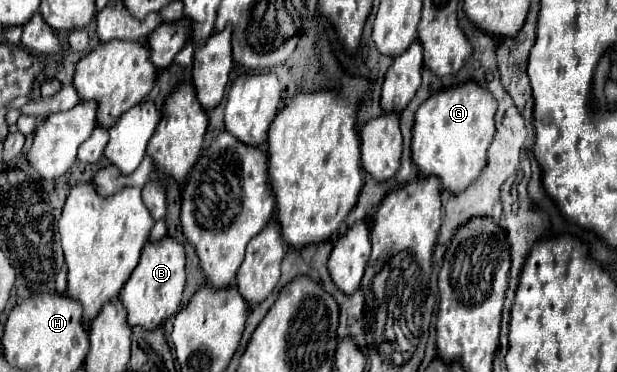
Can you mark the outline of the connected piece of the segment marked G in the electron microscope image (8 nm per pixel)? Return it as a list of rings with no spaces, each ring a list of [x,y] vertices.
[[[468,81],[439,90],[431,95],[415,113],[413,127],[413,159],[421,175],[439,177],[441,185],[453,193],[467,189],[487,163],[487,149],[495,135],[497,103],[489,91]]]

